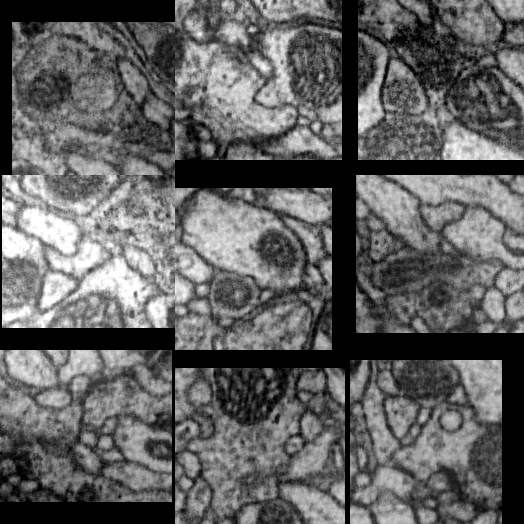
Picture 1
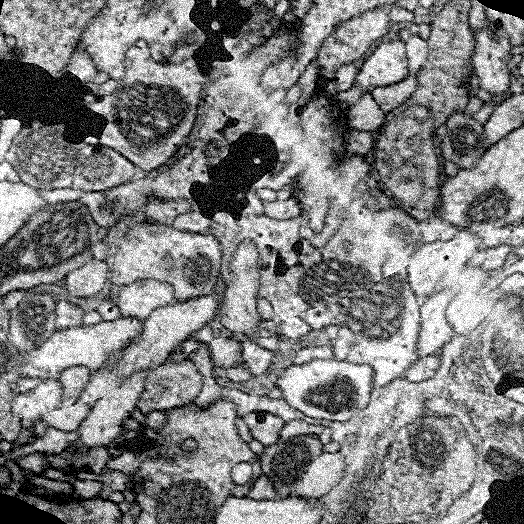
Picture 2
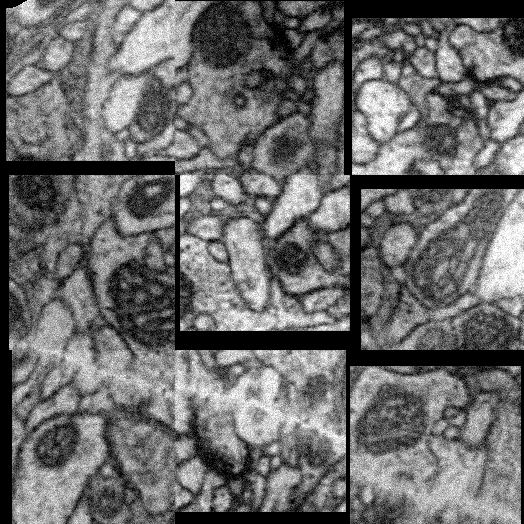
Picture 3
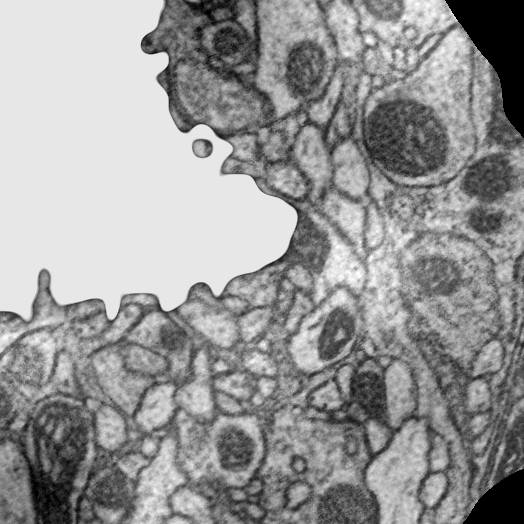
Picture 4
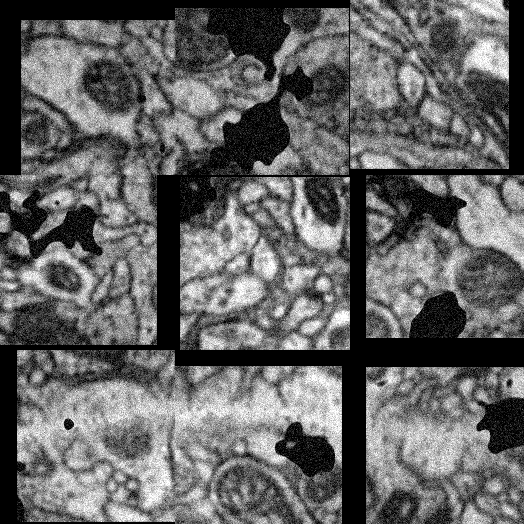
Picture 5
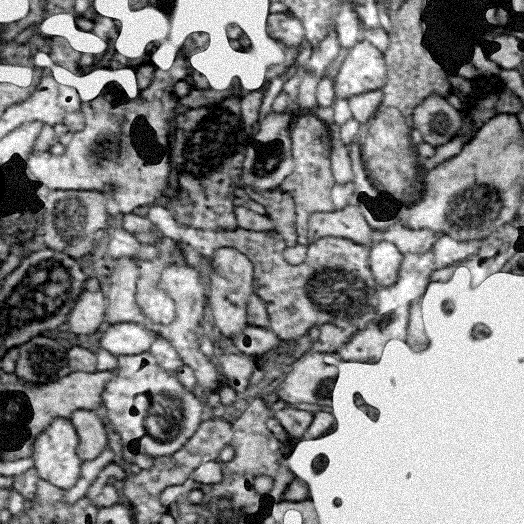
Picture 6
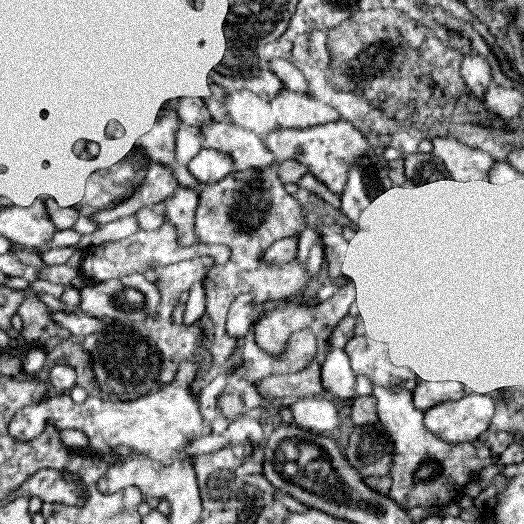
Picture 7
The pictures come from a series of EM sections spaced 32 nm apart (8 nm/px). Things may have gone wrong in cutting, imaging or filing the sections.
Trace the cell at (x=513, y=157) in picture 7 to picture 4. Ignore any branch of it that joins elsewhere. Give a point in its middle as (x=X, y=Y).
(x=439, y=458)

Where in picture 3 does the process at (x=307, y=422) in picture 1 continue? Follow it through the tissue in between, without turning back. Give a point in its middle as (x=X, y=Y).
(x=208, y=227)

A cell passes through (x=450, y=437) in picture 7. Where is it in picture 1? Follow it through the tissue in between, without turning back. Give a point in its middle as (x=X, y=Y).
(x=479, y=235)

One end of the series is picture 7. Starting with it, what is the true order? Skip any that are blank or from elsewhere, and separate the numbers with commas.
7, 6, 5, 4, 3, 2, 1

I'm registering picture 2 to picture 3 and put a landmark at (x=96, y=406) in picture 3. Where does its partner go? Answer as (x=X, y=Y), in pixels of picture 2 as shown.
(x=435, y=229)

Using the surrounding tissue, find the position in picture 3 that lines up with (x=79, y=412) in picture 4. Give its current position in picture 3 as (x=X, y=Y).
(x=415, y=277)

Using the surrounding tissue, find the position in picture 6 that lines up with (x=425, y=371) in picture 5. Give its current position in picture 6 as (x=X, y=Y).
(x=142, y=477)

